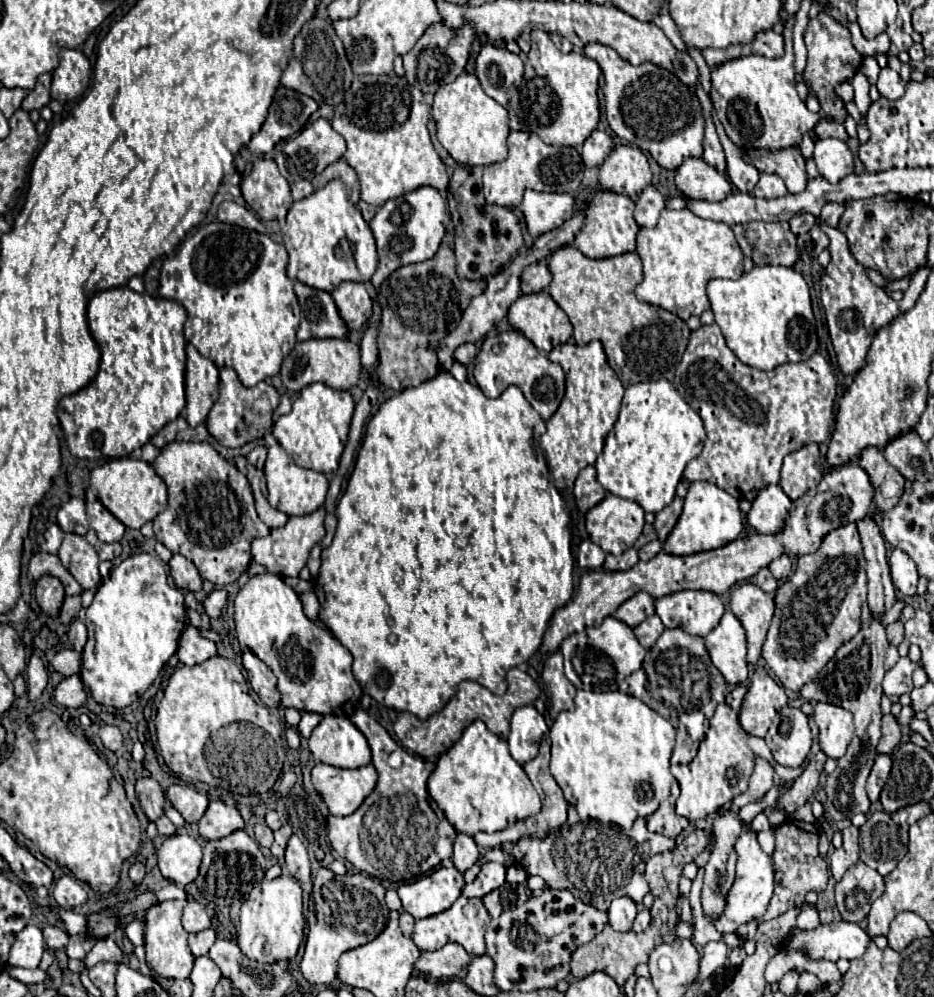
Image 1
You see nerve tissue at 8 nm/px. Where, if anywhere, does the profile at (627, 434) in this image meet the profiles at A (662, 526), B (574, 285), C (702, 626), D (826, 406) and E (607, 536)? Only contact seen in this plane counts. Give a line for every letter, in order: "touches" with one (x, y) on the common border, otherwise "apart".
A: touches (667, 505)
B: touches (650, 380)
C: apart
D: touches (701, 420)
E: touches (629, 500)

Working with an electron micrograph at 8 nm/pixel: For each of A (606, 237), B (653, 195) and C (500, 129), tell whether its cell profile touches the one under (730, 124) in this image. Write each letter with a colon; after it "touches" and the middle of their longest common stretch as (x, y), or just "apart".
A: apart
B: apart
C: apart

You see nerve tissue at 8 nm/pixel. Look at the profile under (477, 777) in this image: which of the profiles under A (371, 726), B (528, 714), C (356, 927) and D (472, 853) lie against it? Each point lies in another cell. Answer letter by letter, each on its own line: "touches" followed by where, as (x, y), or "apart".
A: touches (428, 780)
B: touches (511, 754)
C: apart
D: touches (464, 833)

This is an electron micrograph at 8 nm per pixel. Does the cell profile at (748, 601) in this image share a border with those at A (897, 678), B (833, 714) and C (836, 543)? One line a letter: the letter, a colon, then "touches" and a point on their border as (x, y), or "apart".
A: apart
B: apart
C: touches (768, 628)

